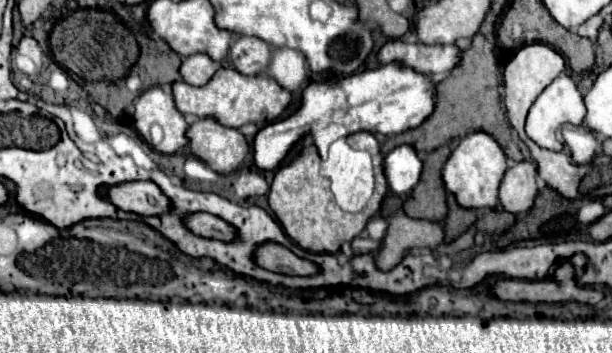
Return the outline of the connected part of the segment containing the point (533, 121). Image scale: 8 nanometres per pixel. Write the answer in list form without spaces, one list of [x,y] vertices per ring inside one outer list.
[[[562,73],[560,77],[556,77],[540,95],[538,99],[532,103],[528,117],[526,117],[526,135],[538,143],[544,149],[550,151],[562,151],[562,143],[556,137],[556,131],[564,125],[564,123],[572,123],[572,125],[582,125],[586,115],[586,105],[584,105],[584,97],[576,87],[576,81],[568,75]]]

